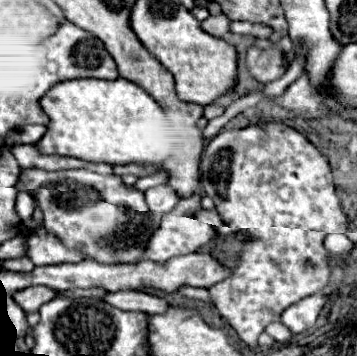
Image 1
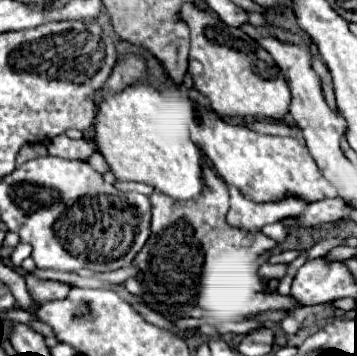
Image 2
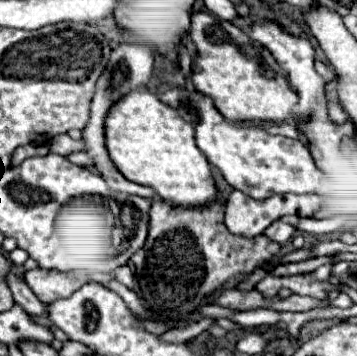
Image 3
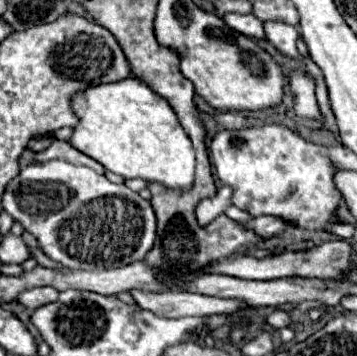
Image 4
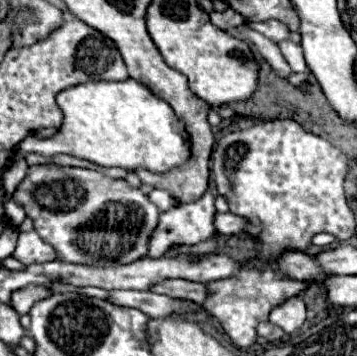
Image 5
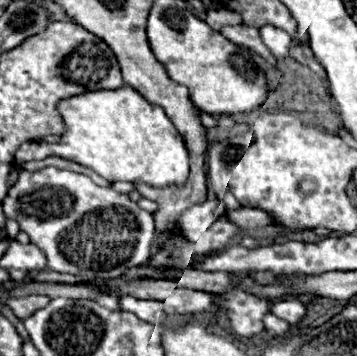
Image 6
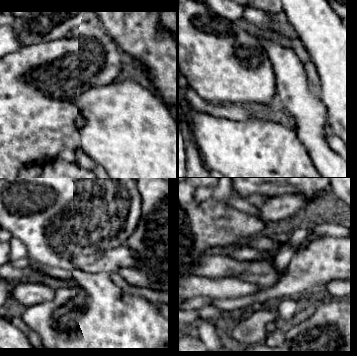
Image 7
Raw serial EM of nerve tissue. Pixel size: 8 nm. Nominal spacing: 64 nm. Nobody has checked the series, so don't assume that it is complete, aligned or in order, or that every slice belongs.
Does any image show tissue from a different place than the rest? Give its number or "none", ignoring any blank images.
none

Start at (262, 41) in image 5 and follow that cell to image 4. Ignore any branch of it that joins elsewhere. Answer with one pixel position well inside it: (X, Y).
(251, 25)

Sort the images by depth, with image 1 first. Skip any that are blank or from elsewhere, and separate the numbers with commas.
1, 5, 6, 4, 7, 2, 3

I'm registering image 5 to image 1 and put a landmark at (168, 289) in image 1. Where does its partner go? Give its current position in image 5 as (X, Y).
(159, 289)

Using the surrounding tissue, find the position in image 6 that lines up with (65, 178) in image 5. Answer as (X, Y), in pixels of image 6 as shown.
(60, 185)

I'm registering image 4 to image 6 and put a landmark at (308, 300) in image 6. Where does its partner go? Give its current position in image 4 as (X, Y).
(303, 307)

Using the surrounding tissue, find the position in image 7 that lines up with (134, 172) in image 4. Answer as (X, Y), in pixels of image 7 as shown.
(131, 174)

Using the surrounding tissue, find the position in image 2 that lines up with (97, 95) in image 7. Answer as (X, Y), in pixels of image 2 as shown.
(100, 93)

